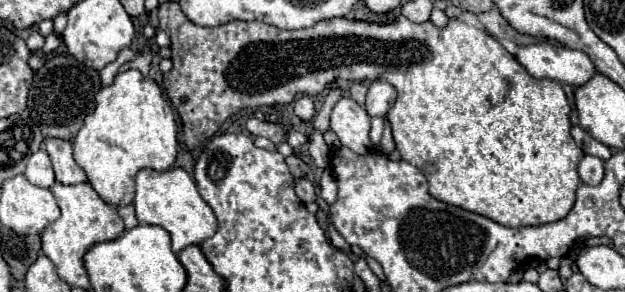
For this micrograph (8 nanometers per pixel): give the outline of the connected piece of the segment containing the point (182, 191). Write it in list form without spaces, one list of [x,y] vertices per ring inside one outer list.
[[[170,168],[166,172],[140,170],[136,176],[136,216],[142,224],[156,224],[170,232],[172,250],[178,254],[190,244],[202,244],[218,230],[218,220],[212,208],[202,200],[194,178],[184,168]]]

